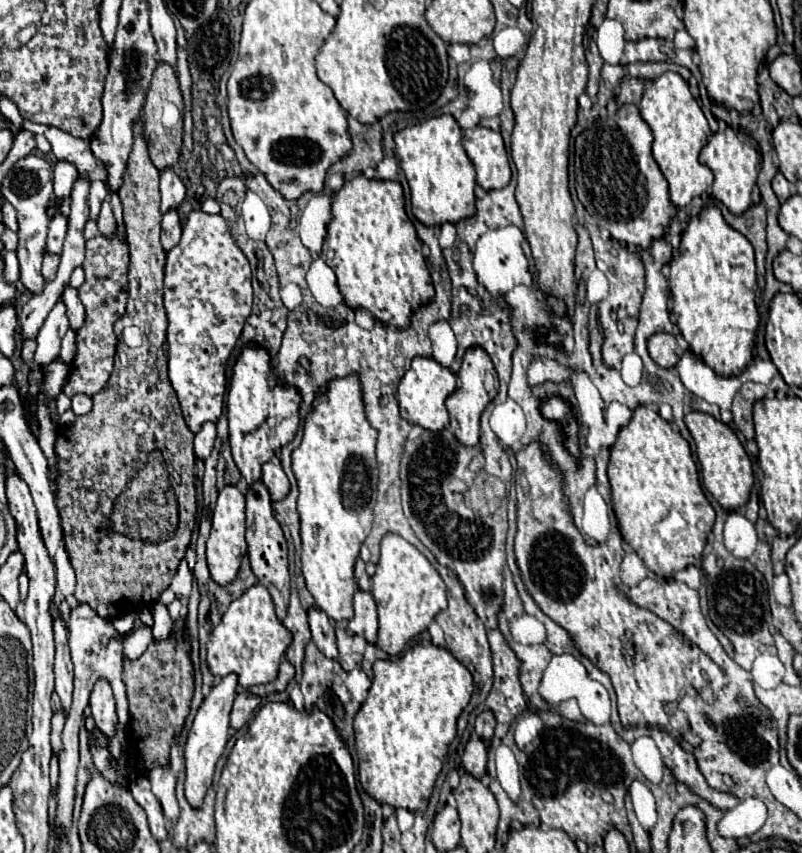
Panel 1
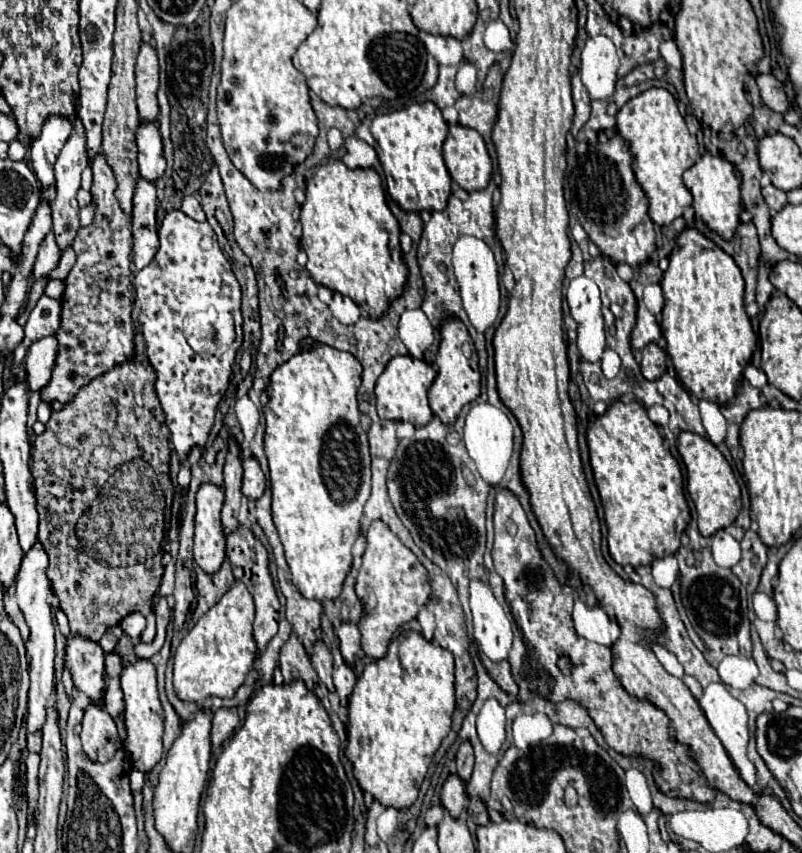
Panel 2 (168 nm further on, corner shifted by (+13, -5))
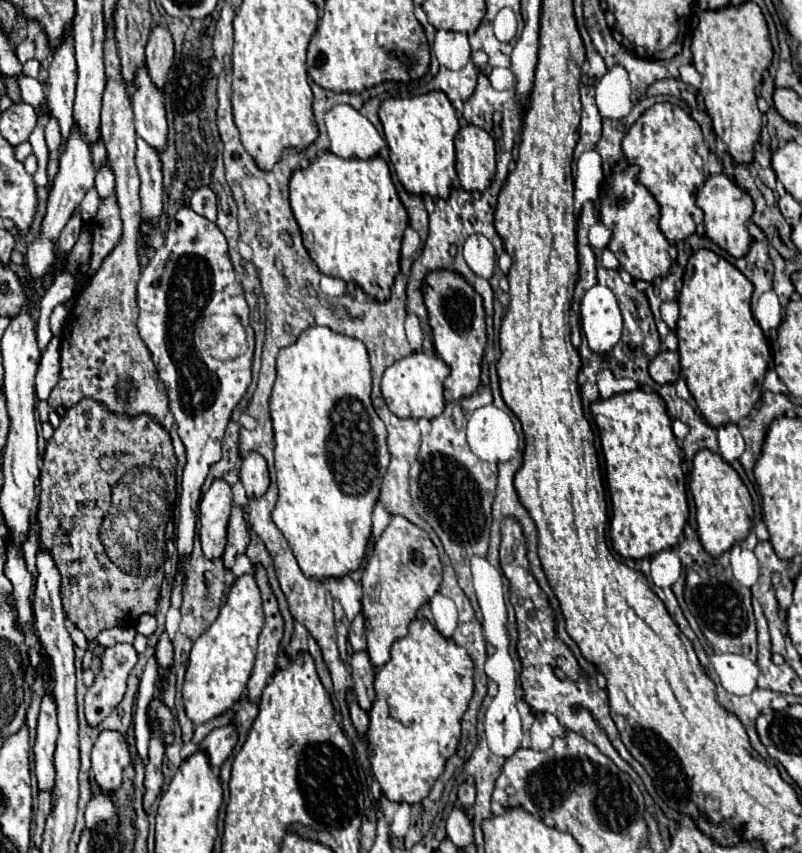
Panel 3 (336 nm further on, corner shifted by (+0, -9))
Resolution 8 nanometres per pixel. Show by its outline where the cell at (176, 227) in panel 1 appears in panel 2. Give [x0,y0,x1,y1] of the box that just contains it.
[132,179,158,271]

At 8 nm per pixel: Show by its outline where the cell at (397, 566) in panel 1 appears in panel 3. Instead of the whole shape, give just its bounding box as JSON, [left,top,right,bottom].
[361,515,441,667]

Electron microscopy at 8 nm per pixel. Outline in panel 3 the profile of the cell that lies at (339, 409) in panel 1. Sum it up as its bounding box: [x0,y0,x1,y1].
[269,325,391,579]

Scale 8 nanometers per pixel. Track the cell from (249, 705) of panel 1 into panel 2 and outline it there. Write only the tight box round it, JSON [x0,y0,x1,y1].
[210,707,238,747]

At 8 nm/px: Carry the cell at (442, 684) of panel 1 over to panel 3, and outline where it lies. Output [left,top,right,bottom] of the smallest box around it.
[367,617,473,805]

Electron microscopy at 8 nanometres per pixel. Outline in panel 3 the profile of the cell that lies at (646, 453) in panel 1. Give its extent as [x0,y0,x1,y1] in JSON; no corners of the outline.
[591,389,689,559]

